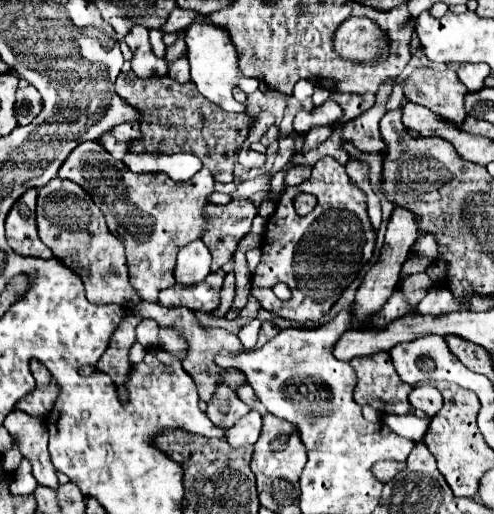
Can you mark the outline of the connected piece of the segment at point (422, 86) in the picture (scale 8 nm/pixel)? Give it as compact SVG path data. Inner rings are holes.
M421 70L405 84L405 96L441 118L461 126L465 122L463 98L467 88L453 70Z

